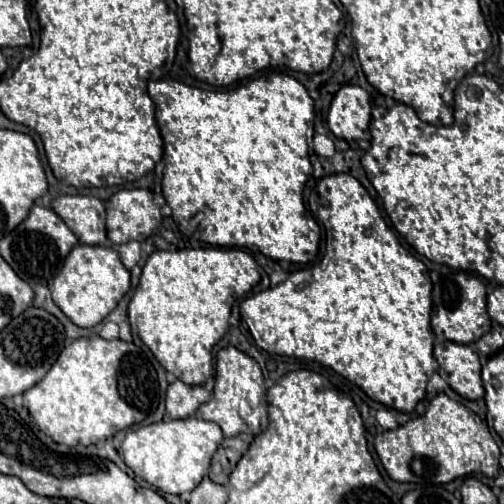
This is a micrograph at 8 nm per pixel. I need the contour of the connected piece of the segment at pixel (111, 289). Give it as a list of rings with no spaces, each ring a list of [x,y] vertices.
[[[77,245],[65,259],[63,269],[51,280],[50,290],[55,305],[77,325],[95,327],[121,301],[131,287],[131,273],[123,267],[119,253],[111,247]]]

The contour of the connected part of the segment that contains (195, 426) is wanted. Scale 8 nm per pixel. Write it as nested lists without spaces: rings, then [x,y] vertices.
[[[187,417],[177,421],[161,421],[129,431],[121,443],[125,465],[143,481],[157,487],[163,493],[181,495],[193,491],[205,473],[219,443],[223,441],[223,431],[201,417]]]

